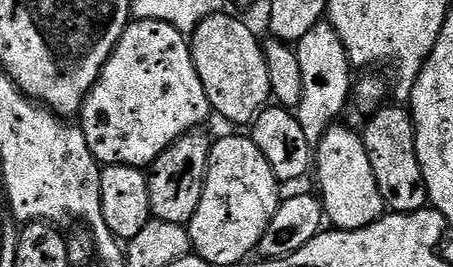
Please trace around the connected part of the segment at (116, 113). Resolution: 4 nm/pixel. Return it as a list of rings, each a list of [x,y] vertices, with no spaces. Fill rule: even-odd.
[[[138,21],[125,26],[123,35],[118,39],[116,47],[113,48],[113,56],[109,59],[107,72],[101,73],[99,79],[93,85],[93,89],[85,96],[85,101],[81,105],[79,114],[79,126],[83,135],[86,137],[87,145],[102,166],[106,165],[135,165],[138,167],[148,167],[152,165],[153,160],[160,155],[171,143],[178,141],[185,133],[192,133],[204,123],[208,117],[211,117],[209,108],[209,100],[203,91],[203,83],[199,79],[199,75],[195,71],[195,63],[193,62],[193,50],[190,42],[187,40],[180,28],[171,25],[167,21]]]

